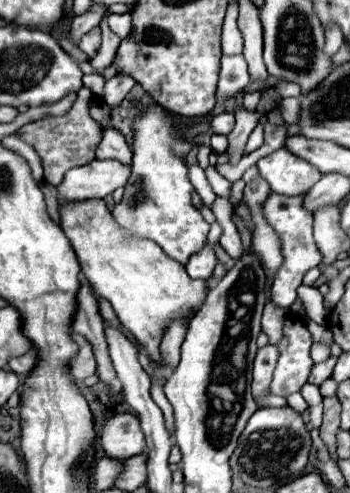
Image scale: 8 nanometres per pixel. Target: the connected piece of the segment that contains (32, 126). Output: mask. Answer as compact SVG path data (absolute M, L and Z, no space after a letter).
M82 87L78 91L74 105L70 107L70 111L66 111L64 115L58 115L58 117L44 117L40 121L28 123L16 133L22 141L32 145L36 149L36 153L40 155L46 183L58 185L68 169L86 165L94 159L94 151L96 151L98 143L102 141L104 131L90 115L90 101L92 101L92 91Z

